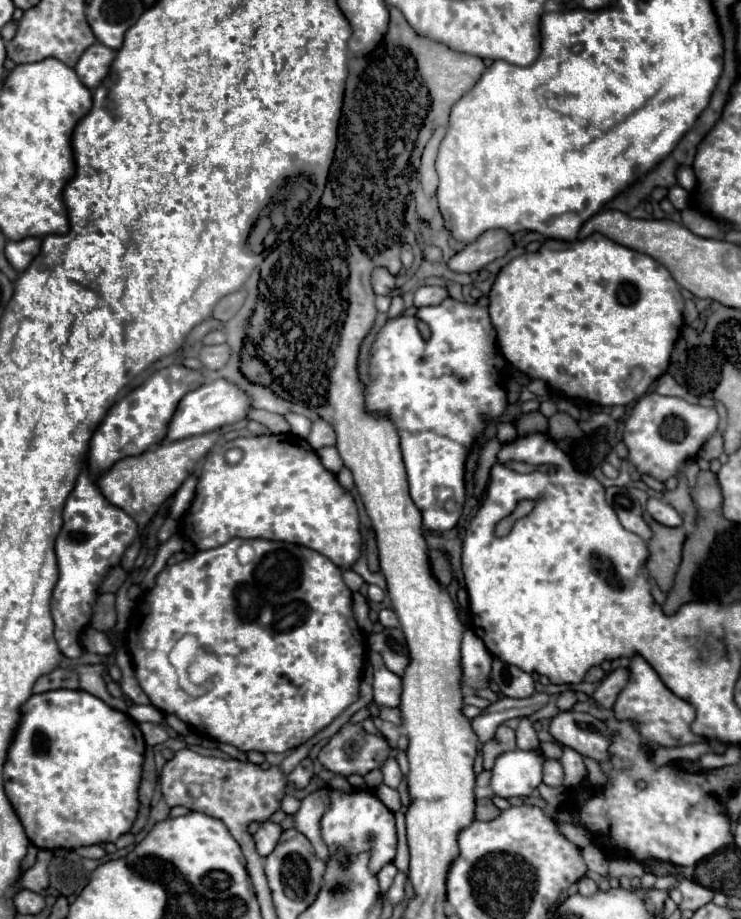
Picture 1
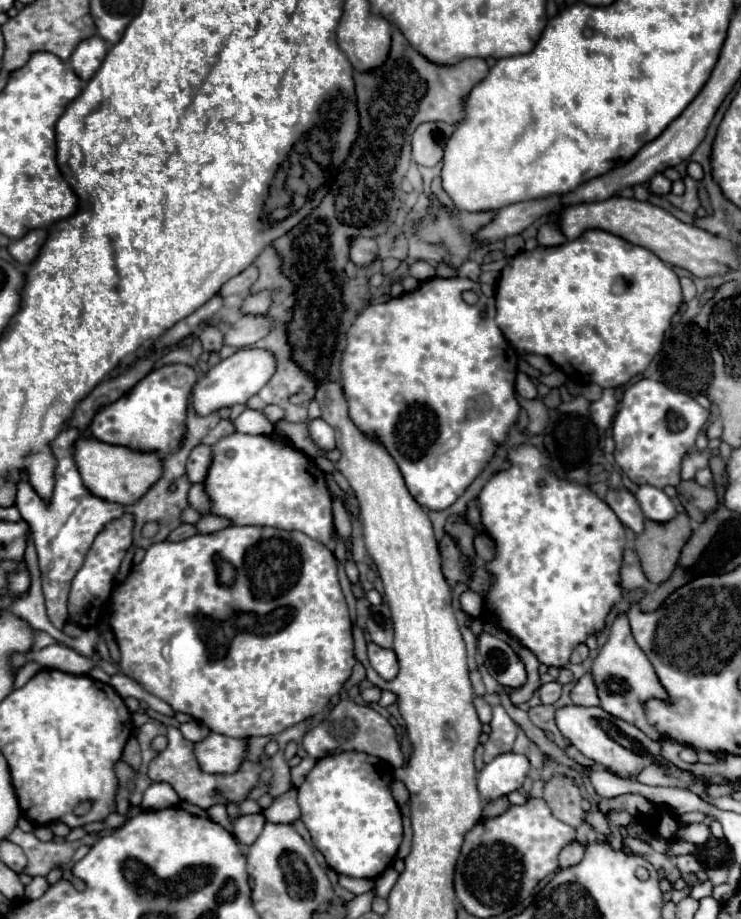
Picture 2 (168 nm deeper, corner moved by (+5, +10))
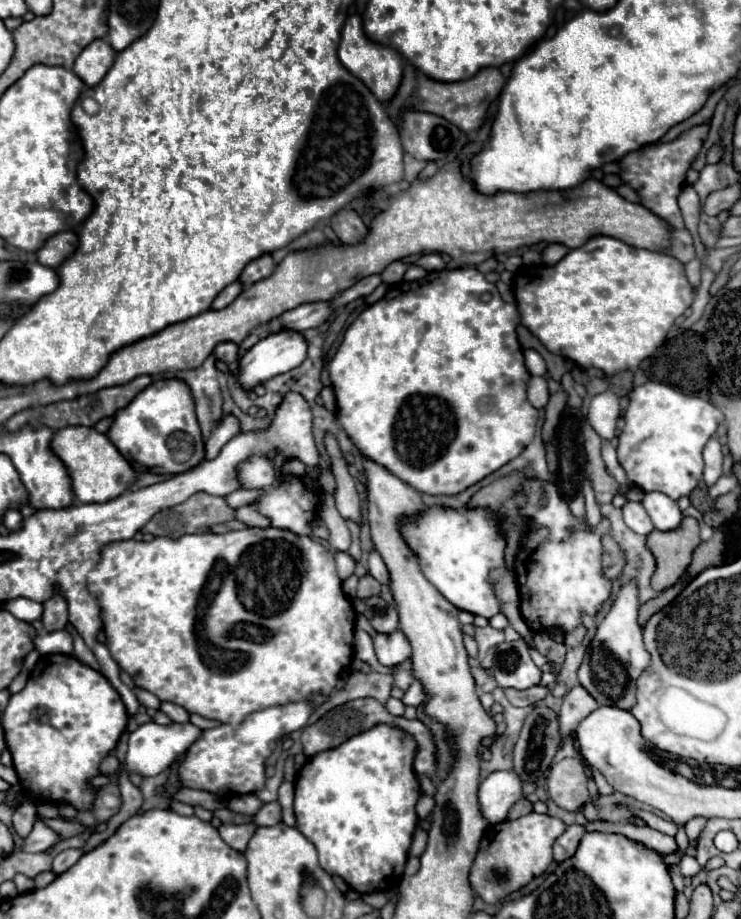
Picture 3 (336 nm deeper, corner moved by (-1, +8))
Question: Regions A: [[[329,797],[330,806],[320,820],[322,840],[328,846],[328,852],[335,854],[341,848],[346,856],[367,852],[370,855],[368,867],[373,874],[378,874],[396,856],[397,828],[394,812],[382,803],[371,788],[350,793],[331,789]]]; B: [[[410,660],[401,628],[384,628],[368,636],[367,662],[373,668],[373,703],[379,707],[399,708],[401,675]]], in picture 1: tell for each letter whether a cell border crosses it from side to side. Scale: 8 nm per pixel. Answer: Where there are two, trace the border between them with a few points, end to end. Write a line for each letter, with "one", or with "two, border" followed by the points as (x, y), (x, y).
A: one
B: two, border (368, 651), (371, 649), (375, 650), (381, 657), (382, 662), (400, 676)

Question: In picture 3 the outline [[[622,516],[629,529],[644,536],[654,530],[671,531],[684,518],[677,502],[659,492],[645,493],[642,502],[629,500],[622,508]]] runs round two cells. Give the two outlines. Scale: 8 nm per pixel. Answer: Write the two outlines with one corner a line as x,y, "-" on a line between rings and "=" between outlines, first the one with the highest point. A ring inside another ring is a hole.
645,493
642,504
647,510
655,530
671,531
679,527
684,518
677,502
663,493
=
629,500
622,508
622,516
625,525
638,535
648,536
649,533
655,530
651,518
645,507
643,507
642,502

